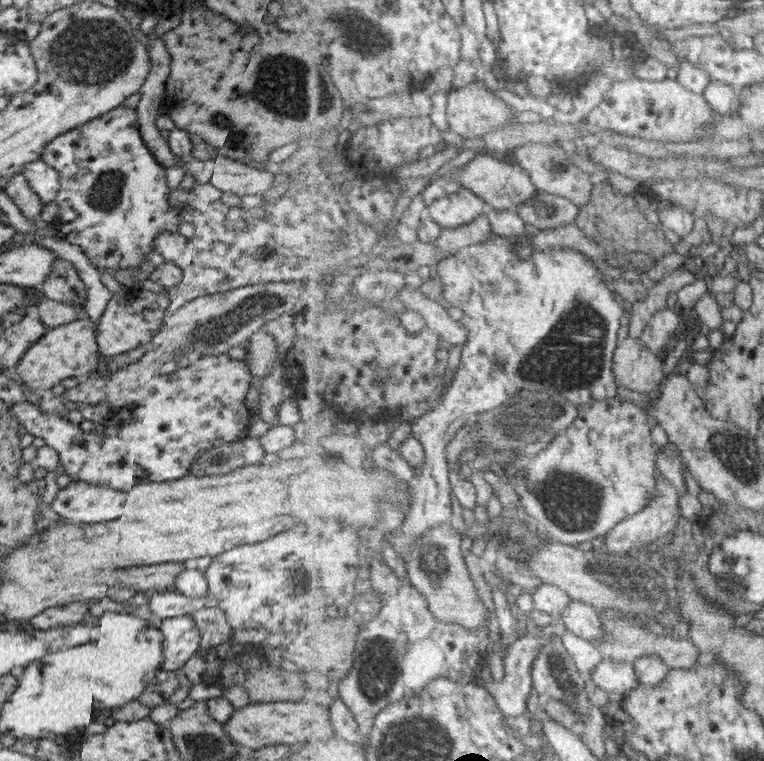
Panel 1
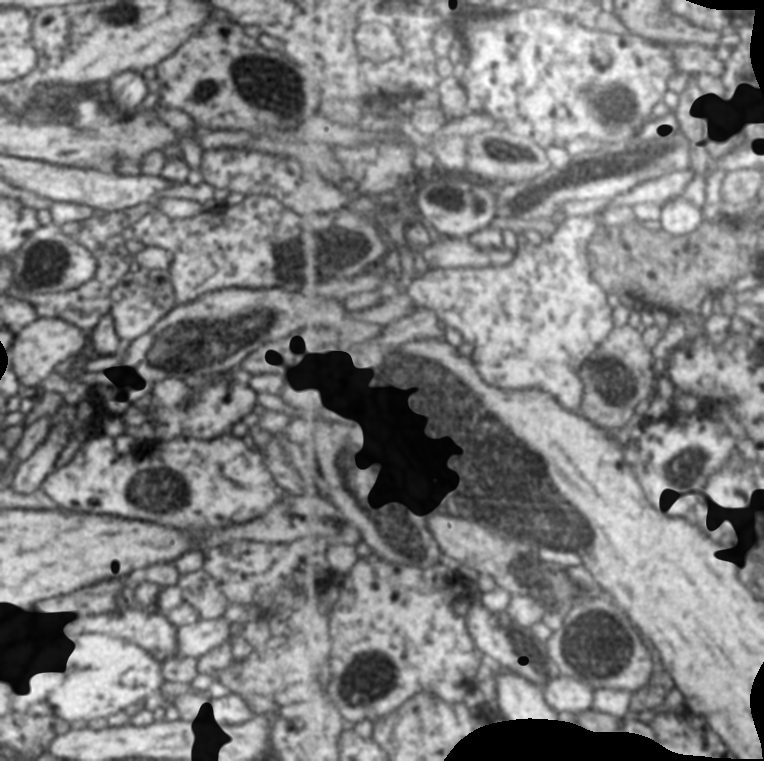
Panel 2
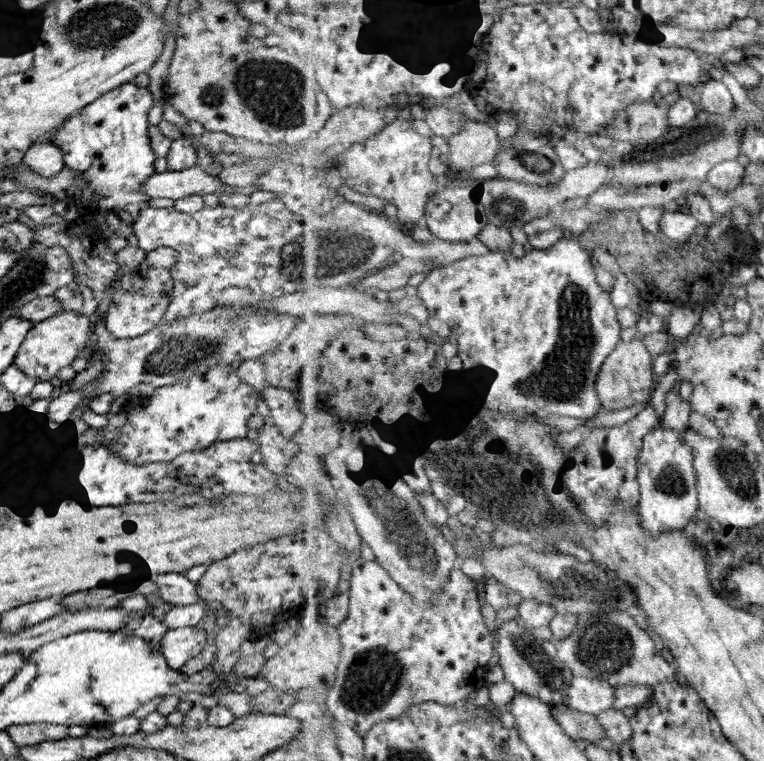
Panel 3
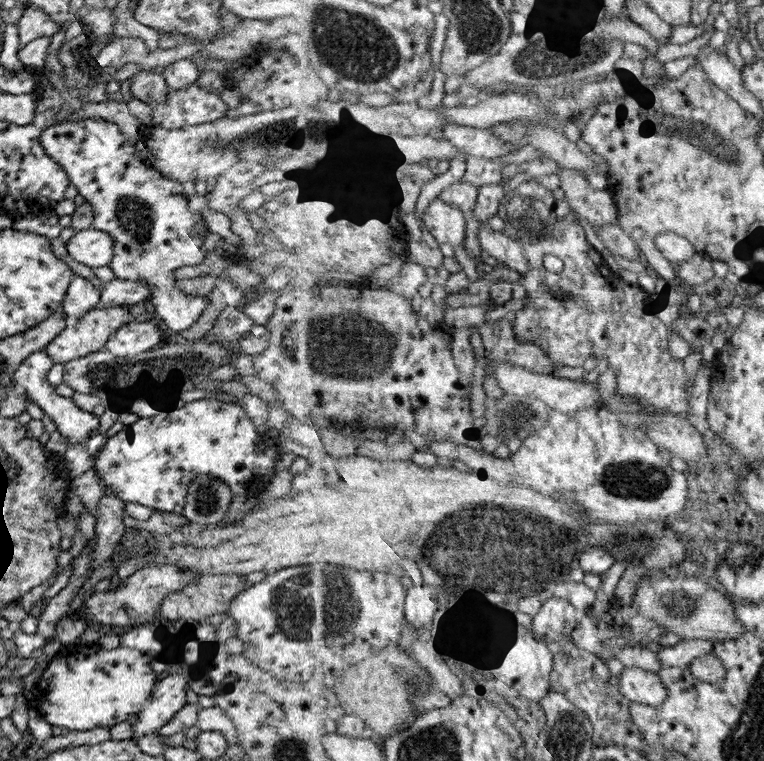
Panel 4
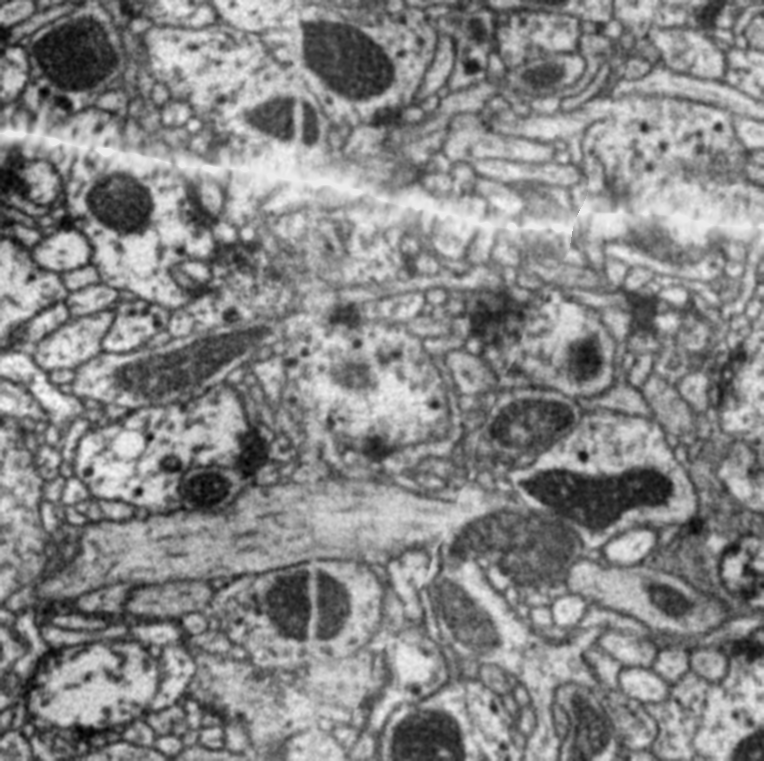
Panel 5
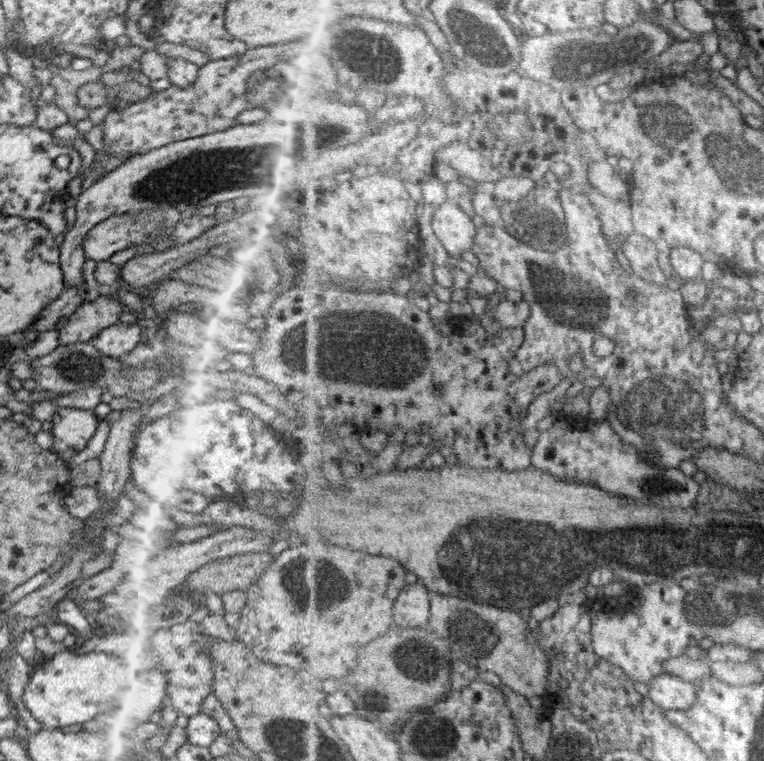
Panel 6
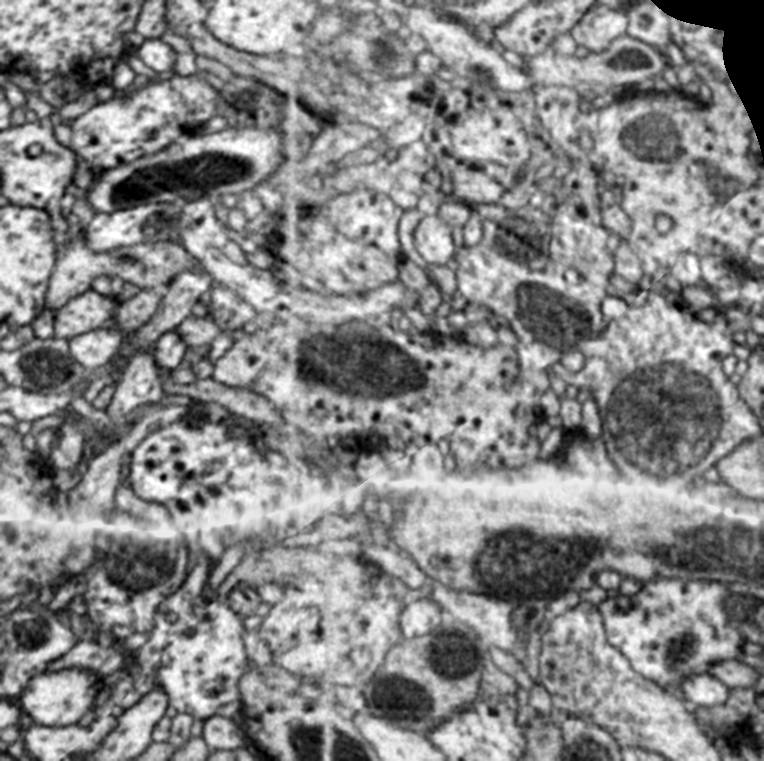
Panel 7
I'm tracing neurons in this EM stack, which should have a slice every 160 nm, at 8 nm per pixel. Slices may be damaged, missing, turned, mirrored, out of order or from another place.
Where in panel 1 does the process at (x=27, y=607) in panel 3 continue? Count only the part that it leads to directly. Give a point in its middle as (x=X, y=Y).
(x=72, y=614)

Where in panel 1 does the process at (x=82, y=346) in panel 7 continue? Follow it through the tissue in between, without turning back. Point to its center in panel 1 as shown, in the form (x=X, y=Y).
(x=133, y=318)

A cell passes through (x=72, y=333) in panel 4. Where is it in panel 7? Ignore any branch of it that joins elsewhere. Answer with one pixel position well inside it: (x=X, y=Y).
(x=86, y=313)

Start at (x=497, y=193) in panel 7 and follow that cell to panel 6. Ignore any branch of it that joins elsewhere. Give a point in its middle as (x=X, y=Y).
(x=472, y=165)

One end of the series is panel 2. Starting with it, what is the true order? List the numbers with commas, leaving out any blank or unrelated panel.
2, 3, 1, 5, 4, 6, 7

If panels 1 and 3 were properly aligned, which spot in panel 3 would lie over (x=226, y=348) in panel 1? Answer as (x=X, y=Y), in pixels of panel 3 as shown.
(x=223, y=363)

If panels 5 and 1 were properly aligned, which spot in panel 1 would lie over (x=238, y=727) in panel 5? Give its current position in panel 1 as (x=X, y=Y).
(x=238, y=701)

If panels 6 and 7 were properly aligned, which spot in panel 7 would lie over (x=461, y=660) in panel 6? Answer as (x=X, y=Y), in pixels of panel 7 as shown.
(x=477, y=659)

